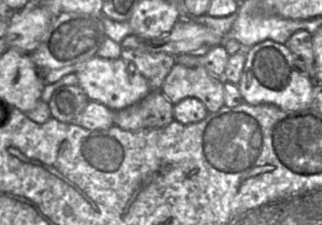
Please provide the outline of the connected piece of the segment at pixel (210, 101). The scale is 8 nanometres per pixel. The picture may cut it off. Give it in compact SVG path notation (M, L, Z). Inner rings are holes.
M175 63L166 76L160 91L176 104L186 97L199 99L209 112L225 105L223 77L214 76L205 67L187 67Z

